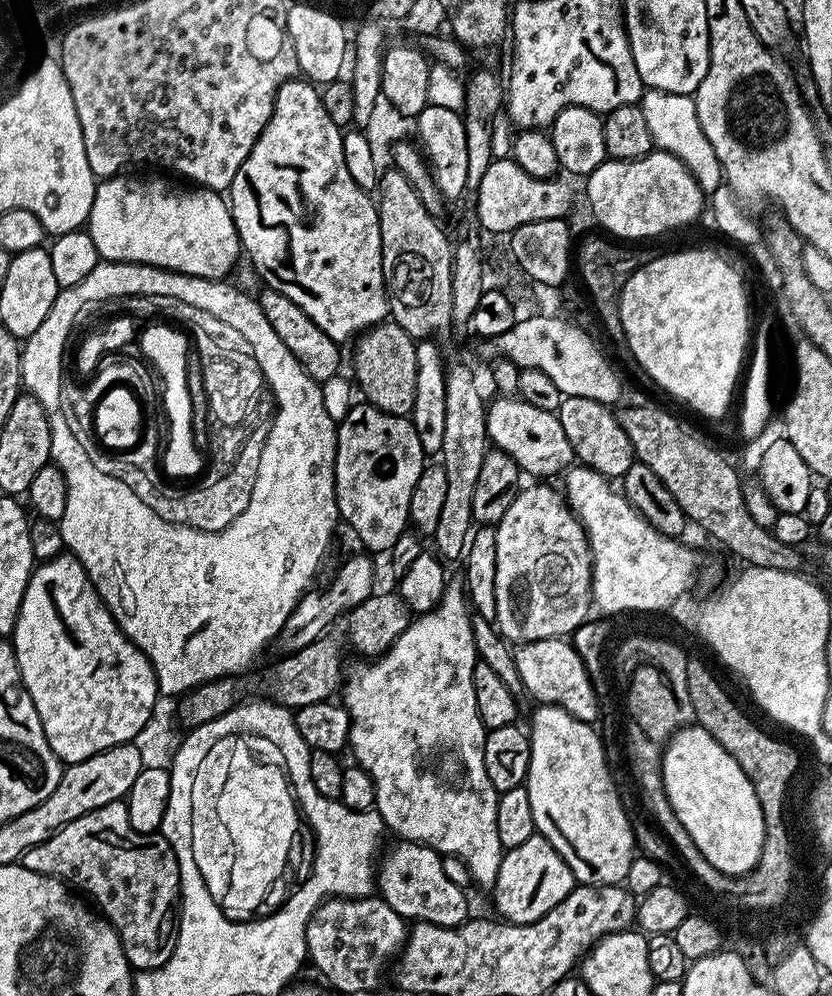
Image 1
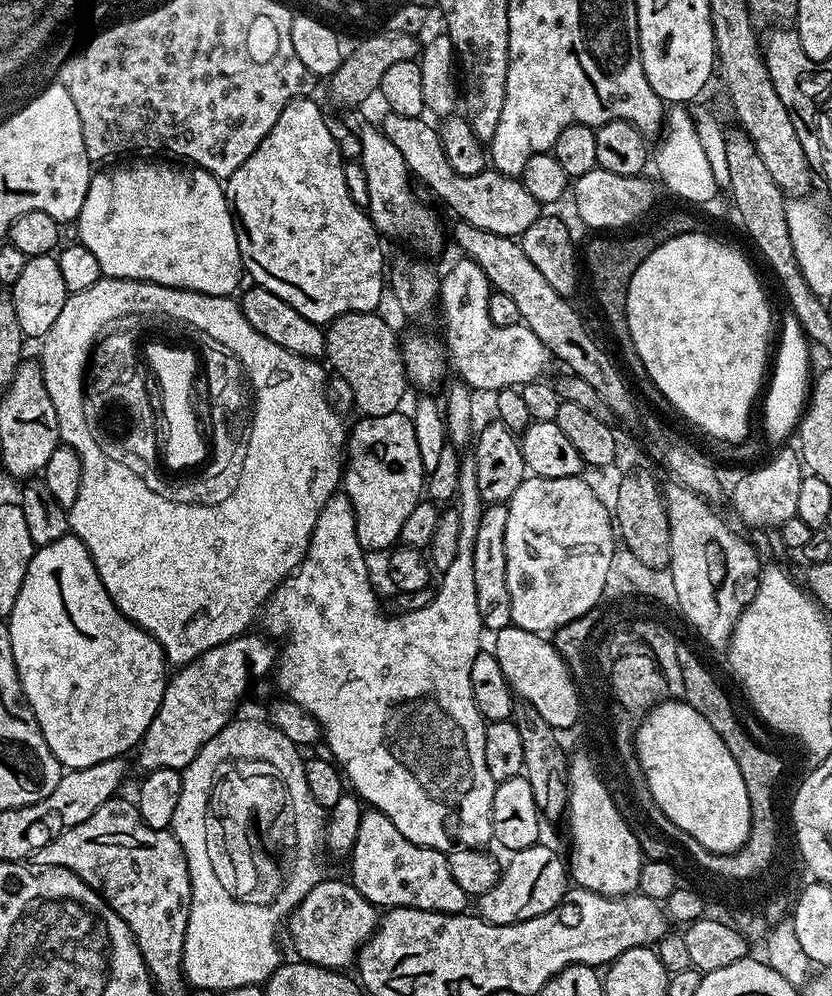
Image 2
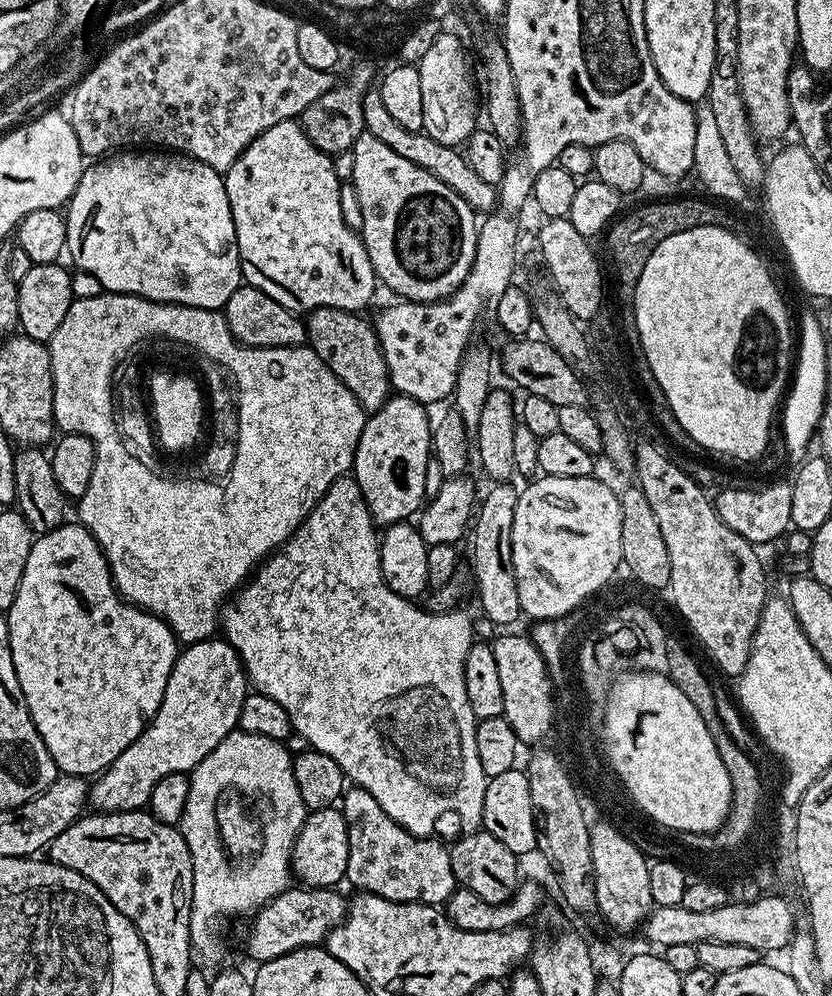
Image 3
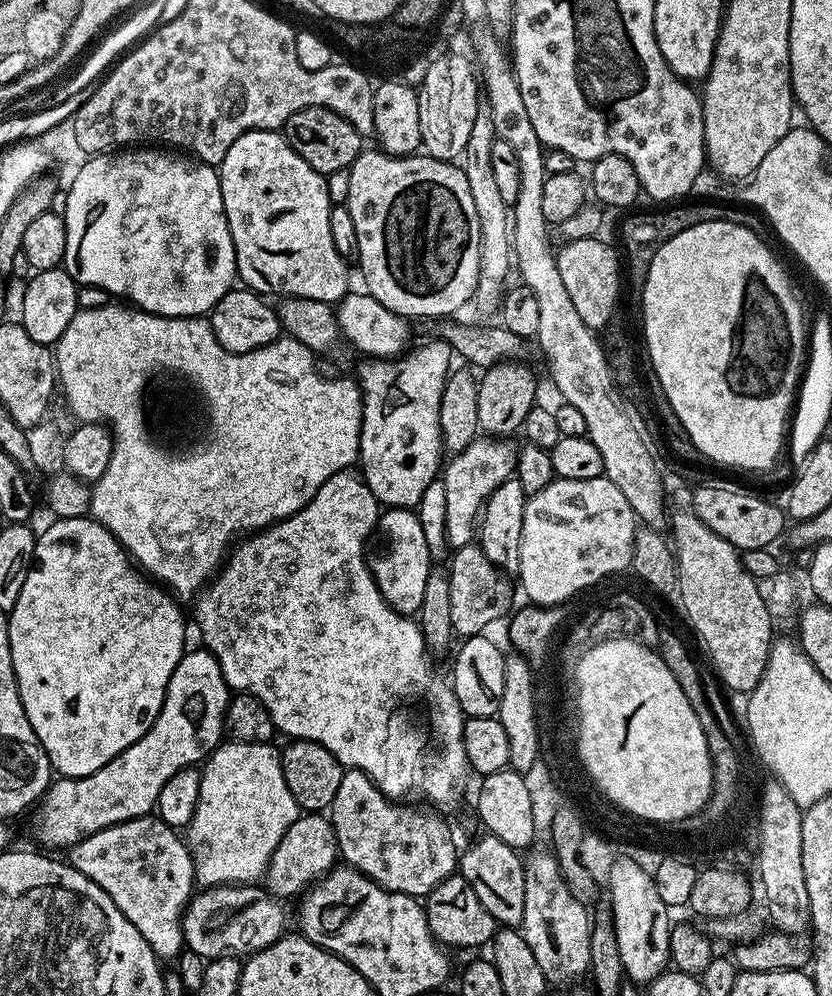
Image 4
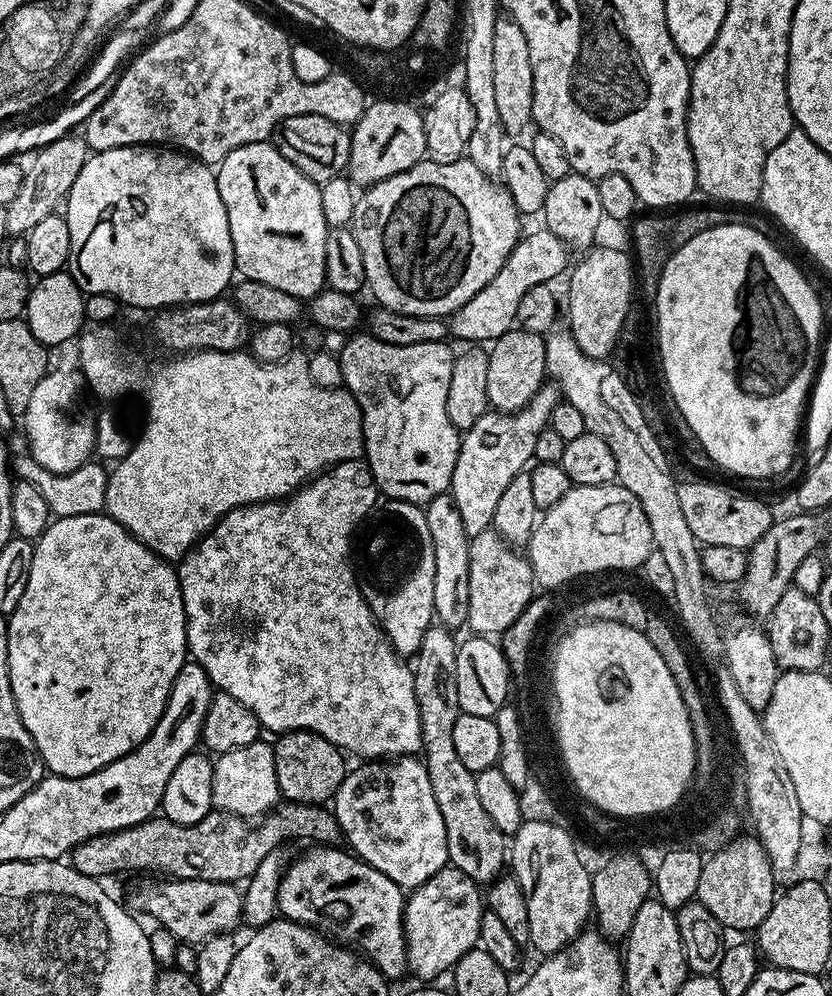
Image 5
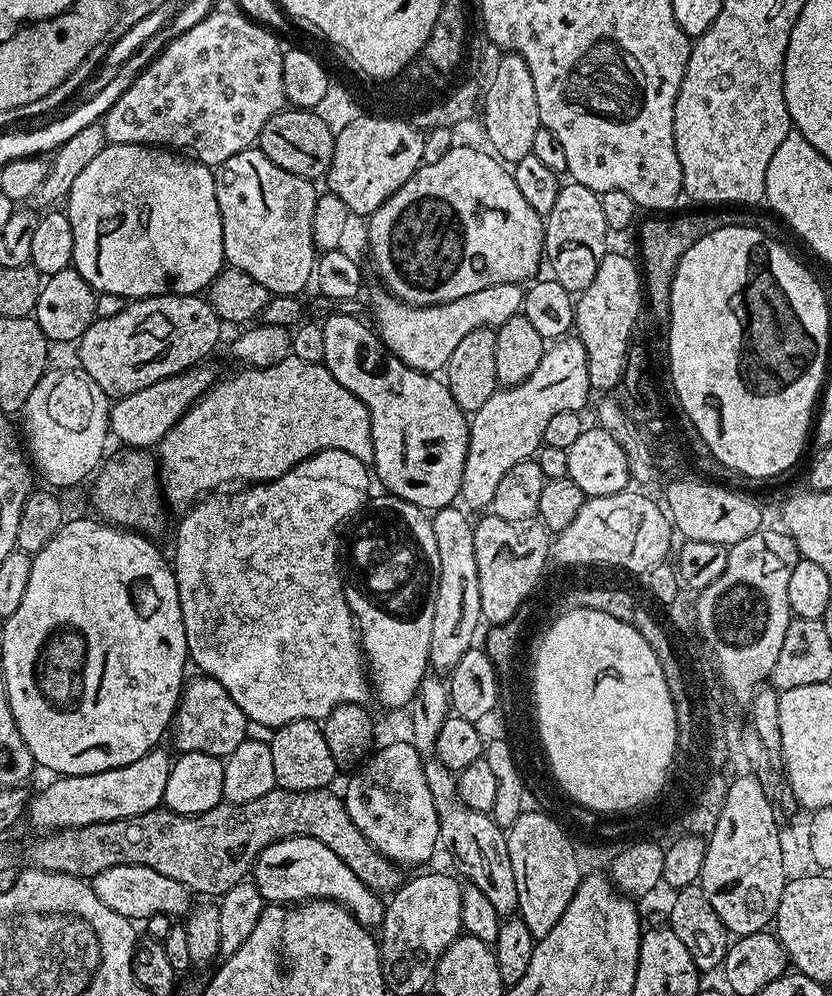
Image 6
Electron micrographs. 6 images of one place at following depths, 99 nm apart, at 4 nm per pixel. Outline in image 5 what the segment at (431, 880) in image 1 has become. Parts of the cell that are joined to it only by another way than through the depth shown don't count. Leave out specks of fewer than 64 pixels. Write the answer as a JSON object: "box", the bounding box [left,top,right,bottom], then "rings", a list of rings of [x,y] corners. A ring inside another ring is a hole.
{"box":[334,755,449,890],"rings":[[[415,755],[381,758],[371,762],[360,762],[356,769],[345,775],[342,786],[338,786],[334,797],[334,815],[337,829],[348,839],[347,847],[374,870],[382,870],[390,882],[399,888],[411,890],[422,886],[434,874],[449,867],[446,825],[442,820],[437,799],[430,786],[430,777],[423,759]]]}

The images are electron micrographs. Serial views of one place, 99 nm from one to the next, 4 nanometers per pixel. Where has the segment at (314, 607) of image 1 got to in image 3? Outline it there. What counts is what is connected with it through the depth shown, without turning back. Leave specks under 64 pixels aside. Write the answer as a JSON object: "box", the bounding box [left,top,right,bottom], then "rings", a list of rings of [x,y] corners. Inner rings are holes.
{"box":[88,638,250,812],"rings":[[[209,638],[199,640],[196,644],[187,645],[176,657],[176,665],[166,682],[166,694],[162,694],[162,706],[158,706],[156,717],[144,727],[144,732],[133,744],[126,746],[126,750],[122,750],[122,754],[118,754],[118,758],[114,758],[114,762],[109,768],[104,769],[103,772],[99,773],[91,781],[88,804],[91,807],[94,806],[93,809],[102,812],[134,812],[143,809],[151,801],[154,786],[158,786],[158,782],[162,782],[162,778],[166,778],[166,774],[191,773],[192,769],[198,766],[198,762],[202,762],[202,758],[206,758],[206,754],[210,754],[210,750],[214,750],[214,746],[218,746],[218,742],[222,742],[222,738],[226,738],[231,732],[237,731],[240,715],[242,714],[242,702],[248,697],[249,691],[250,685],[248,677],[244,674],[244,664],[234,650],[234,646],[230,646],[227,640],[223,638]]]}

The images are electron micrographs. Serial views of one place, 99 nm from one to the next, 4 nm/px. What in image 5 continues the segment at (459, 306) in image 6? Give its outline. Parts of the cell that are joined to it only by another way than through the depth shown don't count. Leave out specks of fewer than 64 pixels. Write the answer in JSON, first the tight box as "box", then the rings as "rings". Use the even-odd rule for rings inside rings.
{"box":[449,228,570,344],"rings":[[[545,228],[521,237],[514,250],[508,256],[502,270],[491,279],[468,303],[464,303],[449,321],[451,335],[470,344],[494,342],[515,325],[518,303],[532,286],[555,281],[570,264],[569,249],[552,231]]]}

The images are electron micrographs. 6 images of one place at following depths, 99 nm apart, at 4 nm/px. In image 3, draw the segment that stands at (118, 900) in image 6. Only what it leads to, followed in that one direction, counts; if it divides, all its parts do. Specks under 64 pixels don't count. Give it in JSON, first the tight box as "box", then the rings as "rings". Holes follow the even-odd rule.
{"box":[248,886,349,962],"rings":[[[290,886],[274,899],[261,906],[255,913],[256,921],[252,924],[252,933],[248,936],[248,952],[256,962],[282,958],[282,954],[290,954],[299,948],[314,948],[327,941],[329,932],[333,932],[346,919],[349,901],[339,896],[336,888],[306,888]]]}

